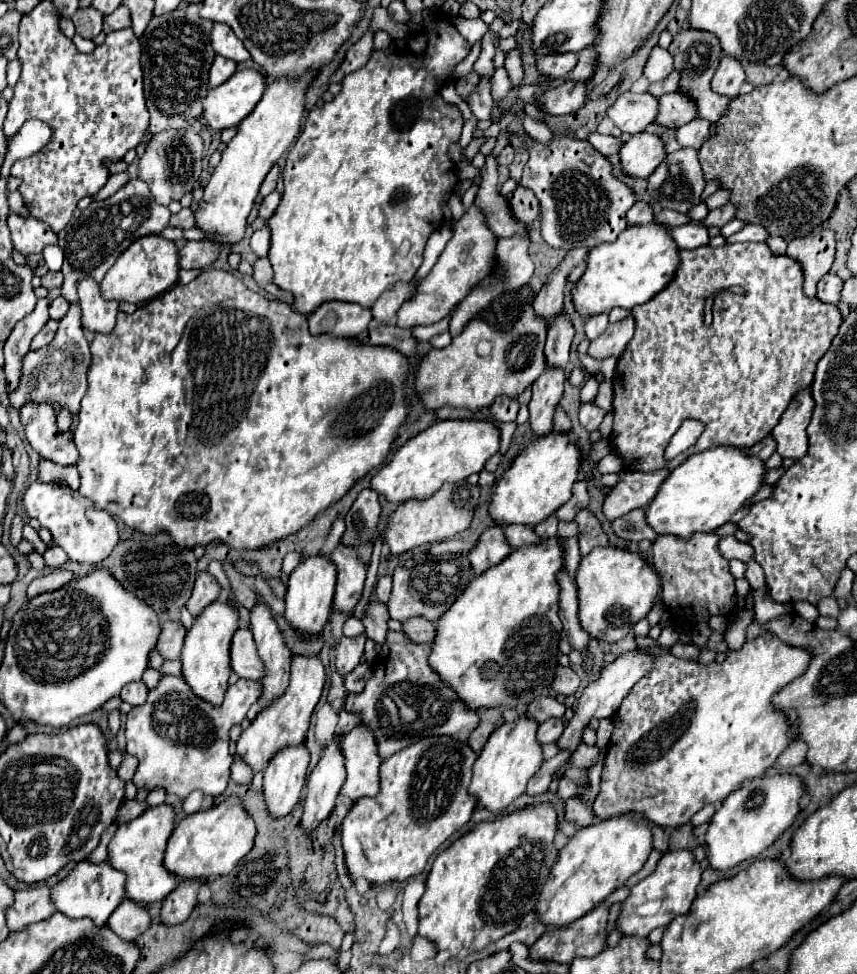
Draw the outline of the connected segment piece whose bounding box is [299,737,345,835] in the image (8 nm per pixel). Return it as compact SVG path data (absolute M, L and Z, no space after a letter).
M335 737L335 741L323 747L321 759L305 785L305 795L301 801L303 813L299 821L299 827L305 835L309 835L323 819L329 817L343 781L343 753L339 753L339 737Z

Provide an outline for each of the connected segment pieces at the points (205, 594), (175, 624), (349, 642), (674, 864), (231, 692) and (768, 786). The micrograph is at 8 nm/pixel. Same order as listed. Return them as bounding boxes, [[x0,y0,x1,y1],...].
[[187,571,219,617],[155,621,187,659],[335,635,367,677],[617,851,701,937],[125,677,259,799],[705,775,805,871]]

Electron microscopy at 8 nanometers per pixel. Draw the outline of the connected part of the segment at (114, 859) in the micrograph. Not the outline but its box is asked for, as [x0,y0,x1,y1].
[107,803,177,905]

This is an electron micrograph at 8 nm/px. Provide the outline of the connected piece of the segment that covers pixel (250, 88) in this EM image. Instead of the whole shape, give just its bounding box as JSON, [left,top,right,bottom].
[203,69,265,131]

